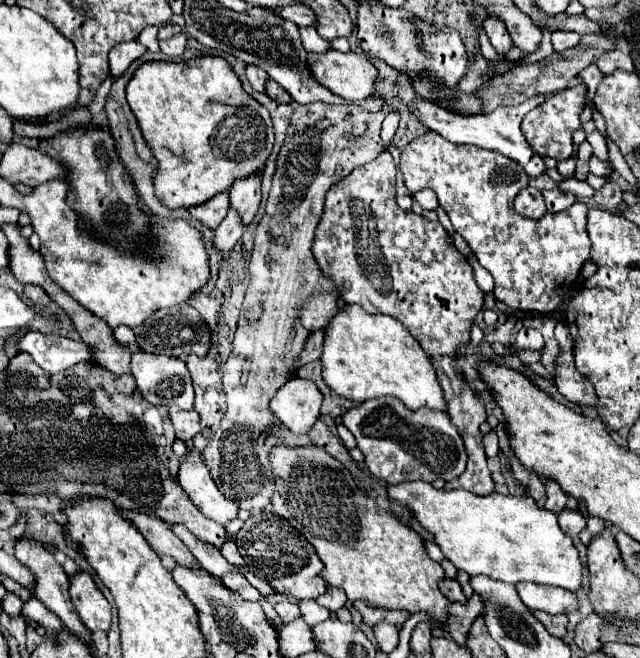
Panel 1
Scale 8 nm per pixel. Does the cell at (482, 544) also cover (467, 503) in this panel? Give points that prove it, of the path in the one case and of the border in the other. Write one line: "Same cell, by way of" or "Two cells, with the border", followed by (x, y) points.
Same cell, by way of (473, 524)

